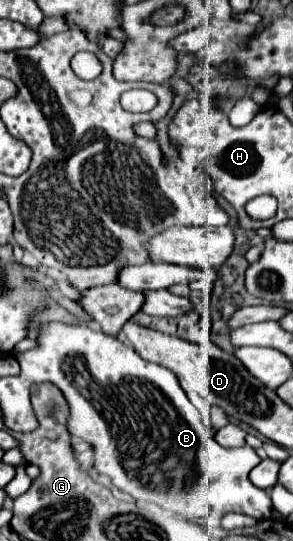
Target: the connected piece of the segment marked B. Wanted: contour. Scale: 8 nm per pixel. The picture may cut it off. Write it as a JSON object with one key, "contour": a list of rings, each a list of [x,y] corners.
{"contour":[[[42,325],[38,347],[20,353],[18,363],[22,367],[22,381],[26,385],[52,381],[66,397],[72,419],[68,431],[72,437],[80,437],[94,447],[96,471],[114,479],[112,483],[124,493],[136,497],[136,501],[152,501],[164,509],[170,509],[184,519],[198,519],[206,515],[222,517],[226,513],[244,513],[254,519],[270,519],[270,493],[250,483],[250,471],[262,461],[248,445],[238,449],[224,449],[216,443],[216,431],[202,423],[200,411],[190,403],[176,375],[156,363],[144,361],[132,347],[124,345],[116,337],[110,337],[88,325]]]}

